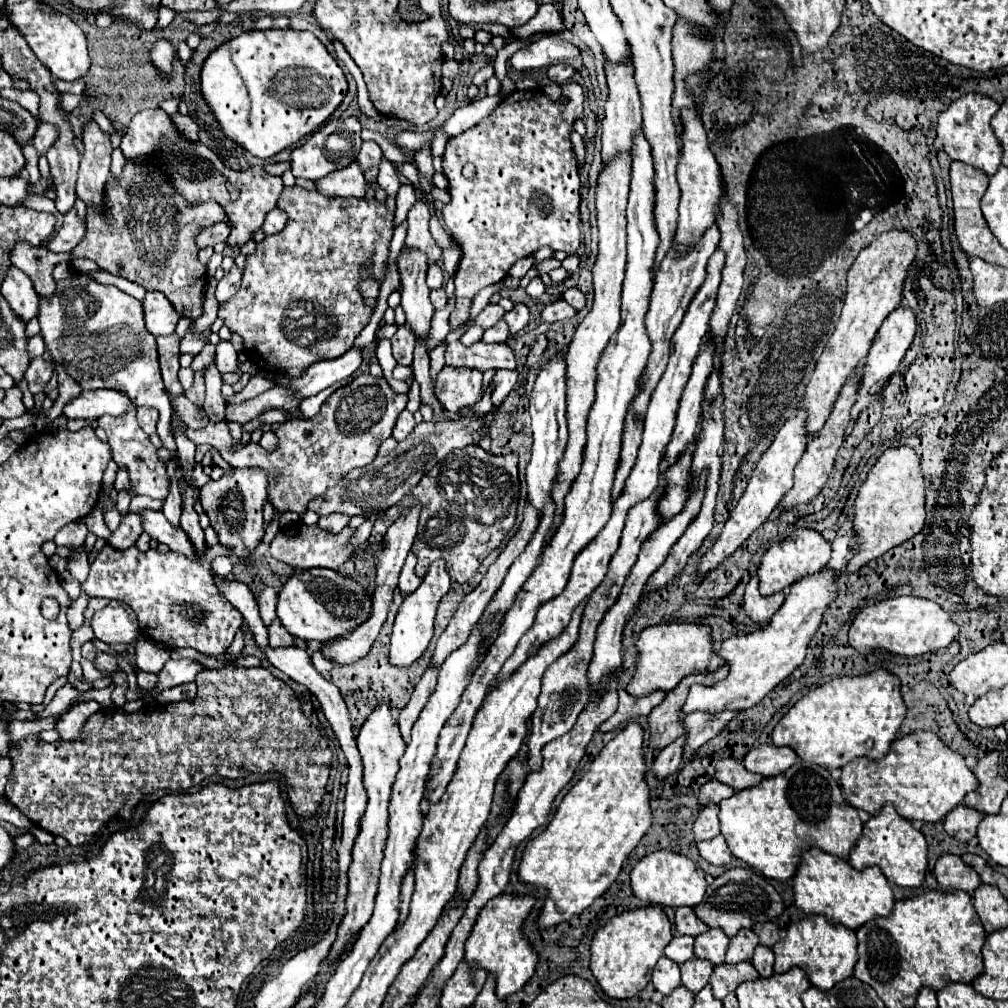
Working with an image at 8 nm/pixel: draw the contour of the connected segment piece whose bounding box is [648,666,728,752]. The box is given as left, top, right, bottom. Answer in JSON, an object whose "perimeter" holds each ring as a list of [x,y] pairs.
{"perimeter":[[[722,666],[720,670],[712,672],[712,674],[694,674],[684,678],[684,682],[680,682],[676,686],[676,690],[666,692],[666,698],[662,704],[658,704],[652,714],[648,714],[648,728],[650,728],[650,740],[648,746],[652,750],[662,750],[668,744],[672,744],[678,736],[684,734],[684,728],[680,724],[680,708],[688,696],[688,690],[692,684],[700,682],[700,684],[716,684],[720,680],[724,680],[728,676],[728,666]]]}

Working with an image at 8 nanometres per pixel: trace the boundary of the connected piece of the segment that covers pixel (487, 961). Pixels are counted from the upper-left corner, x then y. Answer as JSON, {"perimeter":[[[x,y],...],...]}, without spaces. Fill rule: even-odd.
{"perimeter":[[[496,896],[492,898],[478,914],[476,924],[470,932],[470,938],[466,942],[466,954],[464,960],[468,966],[484,968],[490,974],[496,974],[496,996],[504,1000],[506,996],[518,992],[534,974],[538,956],[530,948],[528,940],[520,934],[520,926],[524,918],[528,916],[530,908],[534,906],[532,896]]]}

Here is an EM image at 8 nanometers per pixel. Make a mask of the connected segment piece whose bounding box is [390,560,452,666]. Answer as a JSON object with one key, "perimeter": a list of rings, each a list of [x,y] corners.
{"perimeter":[[[436,560],[432,562],[428,574],[422,578],[422,584],[412,594],[404,596],[404,602],[400,604],[400,610],[394,620],[394,632],[392,632],[392,644],[390,644],[390,662],[394,666],[410,666],[414,660],[418,660],[424,654],[432,638],[436,606],[442,600],[442,596],[450,590],[450,584],[452,584],[452,578],[448,578],[448,570],[444,562]]]}

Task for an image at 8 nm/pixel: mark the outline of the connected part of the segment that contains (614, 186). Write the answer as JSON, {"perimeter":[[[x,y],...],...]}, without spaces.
{"perimeter":[[[618,156],[610,166],[604,166],[598,180],[596,190],[596,210],[598,210],[598,234],[600,234],[600,254],[596,260],[596,266],[592,270],[594,274],[594,306],[588,312],[588,316],[578,326],[570,346],[568,346],[568,444],[564,450],[564,458],[558,464],[560,478],[556,480],[556,486],[552,490],[552,498],[558,506],[556,510],[556,526],[562,522],[562,508],[564,508],[564,496],[570,490],[572,480],[580,472],[582,464],[582,452],[586,444],[586,416],[594,402],[594,378],[596,378],[596,362],[600,358],[600,352],[608,344],[610,336],[620,326],[620,288],[624,280],[626,270],[626,222],[624,222],[624,210],[628,200],[628,184],[630,184],[630,158]]]}

